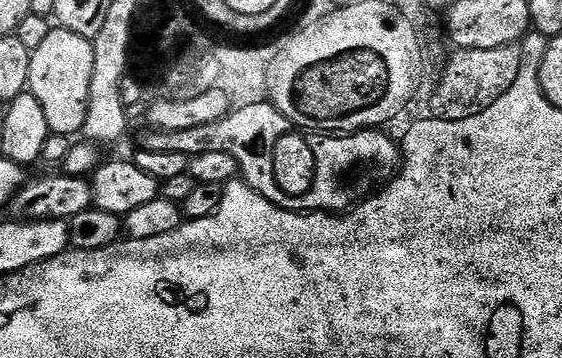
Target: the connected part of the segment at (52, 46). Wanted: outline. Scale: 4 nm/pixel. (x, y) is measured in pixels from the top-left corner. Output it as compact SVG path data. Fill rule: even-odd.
M53 27L50 28L46 41L38 49L33 50L28 92L33 93L35 99L39 99L39 103L43 106L43 115L47 115L50 134L58 133L72 138L73 133L80 134L84 130L87 119L87 99L91 91L91 71L95 71L95 51L92 40L83 35L75 35L66 29Z

